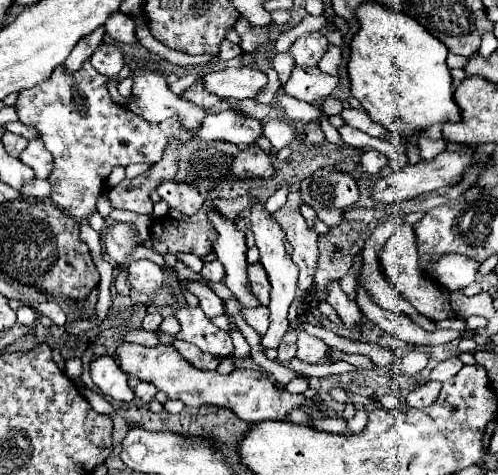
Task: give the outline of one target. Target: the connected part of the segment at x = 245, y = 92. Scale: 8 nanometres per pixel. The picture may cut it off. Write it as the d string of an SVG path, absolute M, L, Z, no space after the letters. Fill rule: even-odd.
M226 67L204 77L206 91L220 99L252 99L266 85L266 73L248 67Z

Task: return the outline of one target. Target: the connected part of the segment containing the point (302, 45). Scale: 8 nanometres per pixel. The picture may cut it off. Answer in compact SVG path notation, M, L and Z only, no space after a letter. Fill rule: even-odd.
M312 31L312 33L300 35L292 43L288 53L292 55L296 67L316 67L322 55L326 53L326 47L328 47L328 39L324 37L324 33Z

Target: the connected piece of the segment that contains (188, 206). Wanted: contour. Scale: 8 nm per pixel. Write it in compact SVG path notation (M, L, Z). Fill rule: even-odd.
M168 179L168 181L162 181L156 191L168 203L170 209L176 209L186 217L196 213L204 205L204 199L200 197L198 189L192 183Z

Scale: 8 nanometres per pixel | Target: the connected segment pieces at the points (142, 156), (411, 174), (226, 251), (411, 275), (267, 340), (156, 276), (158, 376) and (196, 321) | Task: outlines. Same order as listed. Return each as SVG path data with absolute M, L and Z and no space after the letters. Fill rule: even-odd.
M88 61L74 75L64 73L64 69L60 67L40 85L20 91L20 97L16 101L16 111L24 125L38 129L38 135L44 141L46 151L50 151L54 157L54 171L48 177L52 185L52 193L50 193L52 203L58 205L64 213L68 213L76 221L84 221L96 211L96 195L104 189L104 181L108 179L114 167L126 167L130 163L154 165L162 159L162 153L170 143L170 139L188 141L188 133L184 133L184 129L180 129L176 121L148 125L148 121L132 113L128 107L114 103L106 89L106 77L100 75Z
M474 145L468 147L466 151L462 153L456 153L456 151L444 151L440 153L438 157L434 157L432 161L420 161L416 165L406 165L404 169L398 169L394 173L390 173L388 177L380 177L374 185L372 185L372 191L370 191L370 199L372 201L378 201L378 203L400 203L400 201L410 201L418 195L424 195L424 193L430 193L434 189L440 189L444 185L450 185L450 183L456 183L460 181L464 169L470 165L470 159L472 159L472 151L474 151Z
M208 209L208 221L212 223L214 231L218 233L216 241L212 243L212 249L218 257L218 261L224 265L226 277L224 285L234 293L234 297L240 301L246 309L256 309L260 303L256 295L250 291L248 281L248 263L246 263L246 235L238 229L238 219L230 219L222 215L218 209Z
M402 225L398 229L396 235L390 237L390 241L384 245L380 253L380 267L386 279L402 293L402 297L406 301L412 303L412 307L430 317L432 321L442 321L442 319L448 319L450 315L454 315L454 311L450 309L450 295L442 289L438 289L436 285L432 285L430 281L426 281L420 271L418 271L418 253L416 253L416 241L414 241L414 231L410 225Z
M254 197L252 201L252 207L250 207L250 229L254 233L254 239L256 239L256 247L260 249L260 263L264 265L266 273L268 273L268 279L270 279L270 285L272 285L272 291L270 291L270 327L268 331L262 335L262 347L266 349L278 349L284 333L288 331L288 307L290 303L296 299L298 295L298 285L296 285L296 279L298 279L298 267L286 257L286 247L284 247L284 231L280 227L280 223L272 217L272 213L266 209L266 203L258 197Z
M140 259L140 261L132 261L128 267L128 283L132 285L134 291L144 293L144 295L152 295L154 291L160 289L162 285L162 269L148 261L148 259Z
M122 343L116 349L116 359L124 373L134 375L140 381L148 381L156 385L156 389L166 393L168 399L180 399L188 407L200 407L200 405L228 407L240 419L248 423L284 421L286 413L294 409L296 405L316 407L314 401L306 399L304 395L294 395L294 393L288 393L286 389L278 389L266 371L252 371L252 369L238 371L236 369L230 375L218 375L216 371L200 371L192 367L188 361L184 361L172 345L144 347L144 345L134 345L134 343Z
M200 305L176 307L174 317L180 323L180 331L178 331L176 339L188 341L188 343L196 345L200 351L216 355L216 357L228 357L232 353L232 337L226 331L220 331L204 315Z

